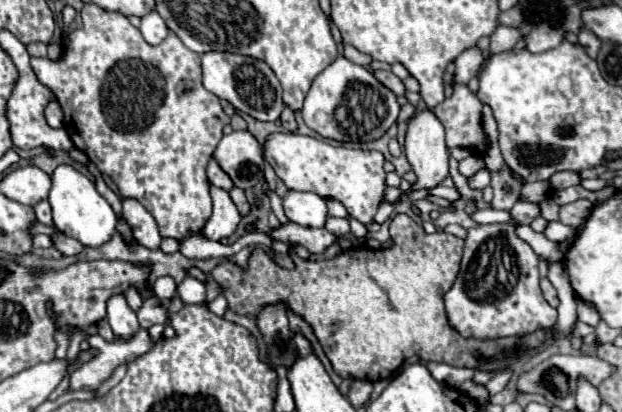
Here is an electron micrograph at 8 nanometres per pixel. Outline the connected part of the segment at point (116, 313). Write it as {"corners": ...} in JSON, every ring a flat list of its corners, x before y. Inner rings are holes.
{"corners":[[113,296,107,304,107,320,119,340,129,340,139,332,139,322,135,312,127,306,125,296]]}

